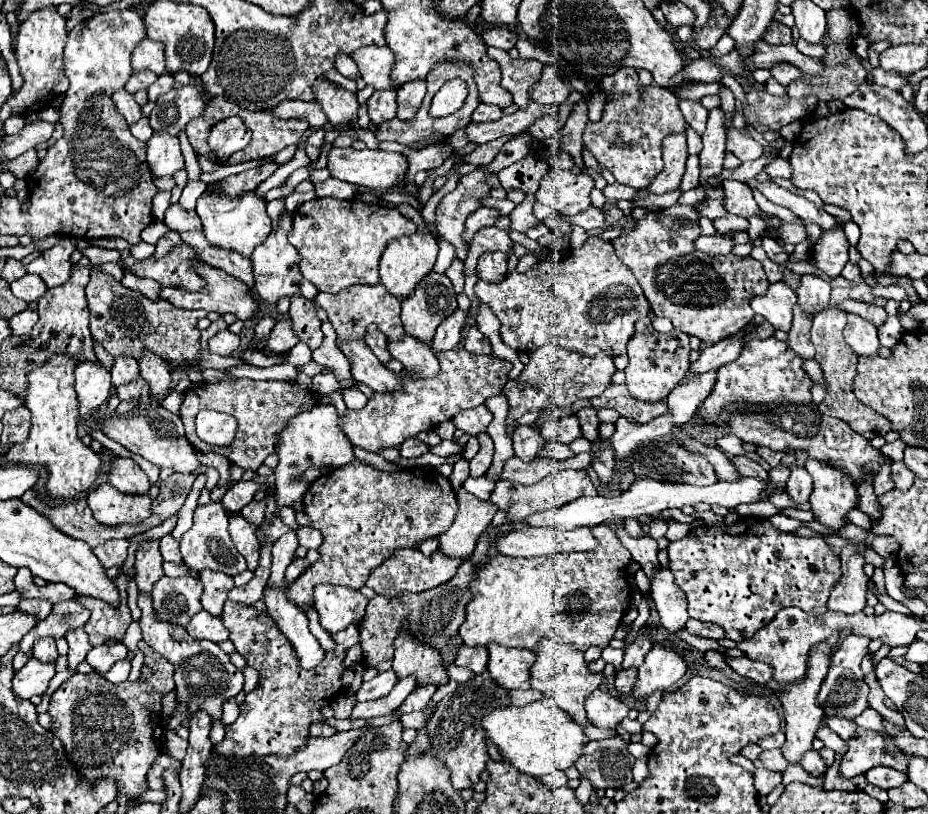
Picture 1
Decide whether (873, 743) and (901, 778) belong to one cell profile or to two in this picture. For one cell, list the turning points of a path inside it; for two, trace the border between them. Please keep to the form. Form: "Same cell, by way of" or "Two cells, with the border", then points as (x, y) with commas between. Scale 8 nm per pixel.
Two cells, with the border (865, 775), (873, 766), (876, 765), (890, 766), (895, 770), (900, 770), (908, 773)

